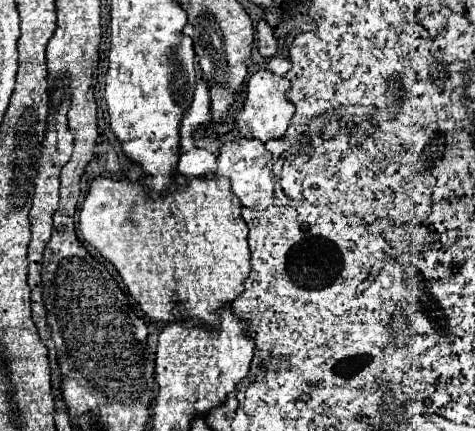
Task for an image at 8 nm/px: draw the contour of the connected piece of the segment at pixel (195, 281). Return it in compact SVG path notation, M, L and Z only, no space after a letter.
M104 174L90 182L88 198L80 210L78 228L82 238L116 268L126 292L152 324L176 322L178 316L186 326L198 324L218 330L218 310L226 308L226 304L244 292L244 280L252 270L250 248L246 242L248 226L242 220L240 210L242 204L234 196L226 178L194 178L192 182L178 184L174 194L150 196L138 182L114 180L110 174Z

